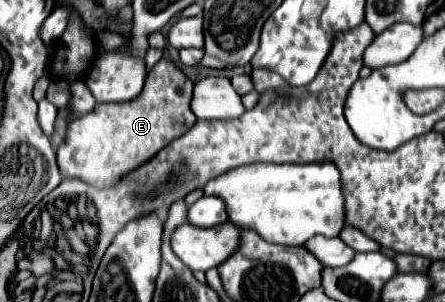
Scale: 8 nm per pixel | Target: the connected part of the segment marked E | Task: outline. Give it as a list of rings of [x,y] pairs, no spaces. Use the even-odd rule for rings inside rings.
[[[161,59],[149,73],[141,97],[127,103],[101,103],[87,115],[77,117],[65,141],[57,149],[57,165],[63,177],[83,179],[93,187],[113,187],[129,171],[153,159],[173,139],[181,137],[197,117],[191,111],[193,83],[167,59]]]

